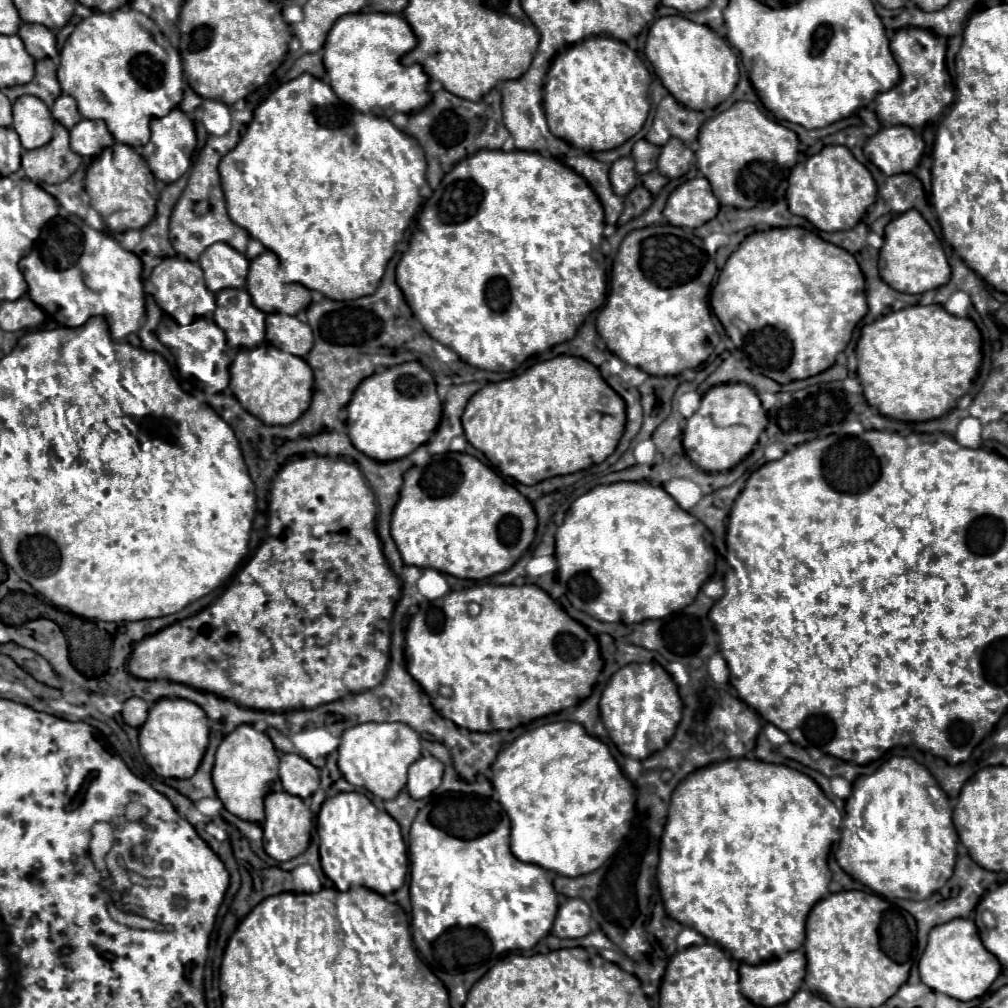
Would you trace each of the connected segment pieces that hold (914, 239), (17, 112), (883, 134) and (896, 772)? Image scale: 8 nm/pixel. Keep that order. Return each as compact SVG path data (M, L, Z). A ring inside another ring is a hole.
M911 209L907 213L901 213L893 217L893 221L885 227L885 245L881 247L879 275L895 291L907 294L922 294L949 281L951 269L941 241L919 211Z
M23 95L13 105L13 129L17 131L25 150L43 147L53 135L51 111L41 99Z
M883 127L865 145L865 155L885 173L909 173L919 165L923 153L923 139L911 127Z
M891 757L875 773L853 781L853 793L845 803L841 843L835 853L841 869L885 899L921 901L939 891L955 869L957 831L951 821L951 805L935 777L911 757Z

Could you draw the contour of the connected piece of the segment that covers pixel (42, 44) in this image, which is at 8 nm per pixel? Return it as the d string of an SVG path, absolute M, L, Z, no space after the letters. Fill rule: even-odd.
M23 23L19 27L19 33L17 33L23 43L25 43L25 49L27 53L33 57L33 59L45 59L45 57L55 57L57 55L57 45L55 45L55 33L49 31L47 27L43 25L31 25L31 23Z

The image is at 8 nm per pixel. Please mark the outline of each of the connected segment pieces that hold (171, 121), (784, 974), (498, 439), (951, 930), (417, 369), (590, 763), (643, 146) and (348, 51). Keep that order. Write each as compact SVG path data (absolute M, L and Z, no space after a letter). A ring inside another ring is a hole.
M173 109L169 115L165 115L161 119L153 119L149 143L142 148L141 154L147 159L153 175L159 181L173 183L173 181L177 181L189 169L191 153L193 153L195 145L197 145L197 137L195 137L193 121L181 109Z
M791 951L789 955L781 959L773 959L759 965L747 965L743 963L739 967L739 987L741 993L759 1007L775 1007L785 1005L803 985L805 979L805 953L803 951Z
M559 355L559 357L553 357L549 361L538 362L535 365L529 367L525 373L511 377L511 379L505 379L505 381L499 381L499 383L487 383L483 389L479 389L473 399L469 399L465 411L463 411L463 429L465 429L465 437L467 441L479 449L481 453L485 453L485 457L505 475L505 477L513 477L515 481L523 483L523 485L537 485L545 479L551 479L551 477L557 477L557 475L569 475L569 473L575 473L575 471L581 471L581 469L587 469L591 465L597 465L597 463L603 463L617 447L621 435L623 435L623 429L625 429L625 401L605 383L605 379L601 377L599 369L595 365L591 365L589 361L581 359L581 357L571 357L571 355Z
M953 919L933 927L929 933L927 947L919 959L921 981L929 989L937 993L945 993L957 1001L971 1001L983 997L989 985L997 979L999 971L1001 965L997 957L983 947L977 935L977 927L971 919Z
M417 361L401 363L363 379L347 405L347 429L353 445L371 459L393 461L427 443L441 419L441 401L431 373Z
M557 721L523 733L497 755L491 771L492 799L501 803L511 819L511 853L519 861L539 865L565 877L579 877L601 867L629 833L635 787L623 775L607 745L587 735L579 723Z
M639 139L635 145L633 145L633 161L635 161L635 171L637 173L649 173L657 167L657 155L659 155L659 147L645 141L645 139Z
M353 13L343 15L337 19L333 29L327 35L325 47L323 47L323 63L331 81L333 91L337 97L345 103L349 103L353 109L361 113L383 113L383 117L391 117L393 113L415 113L421 107L427 105L431 95L427 93L427 81L429 77L421 69L421 65L401 65L399 59L409 53L417 45L417 39L409 27L409 23L401 15L393 13Z

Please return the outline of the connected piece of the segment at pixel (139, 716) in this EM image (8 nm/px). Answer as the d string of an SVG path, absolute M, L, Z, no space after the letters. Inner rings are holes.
M127 699L123 703L123 721L131 727L141 727L147 719L147 711L149 711L149 705L143 701L143 699Z

